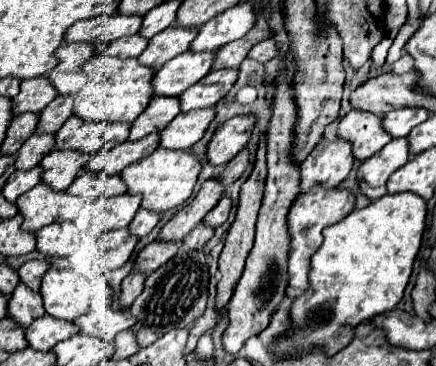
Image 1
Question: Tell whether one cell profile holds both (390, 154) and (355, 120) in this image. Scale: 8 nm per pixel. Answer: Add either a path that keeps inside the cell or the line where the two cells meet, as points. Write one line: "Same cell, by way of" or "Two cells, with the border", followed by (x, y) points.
Two cells, with the border (362, 162), (378, 153), (392, 139)

